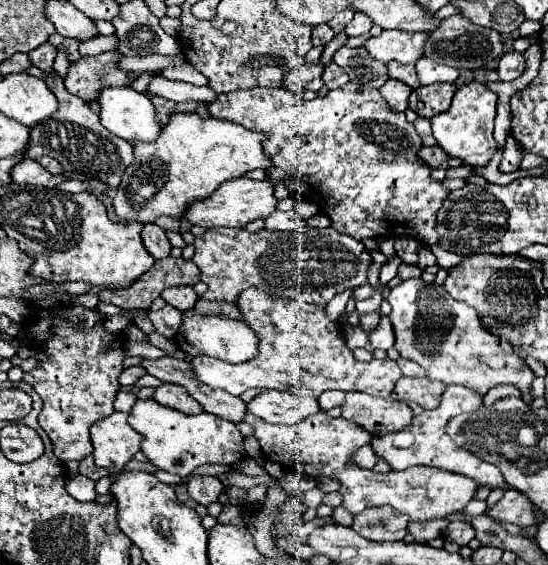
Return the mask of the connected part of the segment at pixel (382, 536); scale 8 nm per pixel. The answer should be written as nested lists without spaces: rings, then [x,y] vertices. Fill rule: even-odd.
[[[368,507],[354,515],[352,529],[370,541],[402,541],[408,533],[408,515],[392,507]]]

